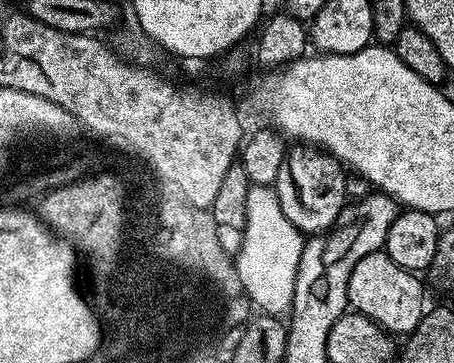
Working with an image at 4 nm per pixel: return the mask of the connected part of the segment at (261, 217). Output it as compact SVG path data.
M250 184L247 191L247 223L241 250L235 255L237 274L246 298L250 297L265 315L285 315L293 308L295 275L306 238L283 215L276 188Z

